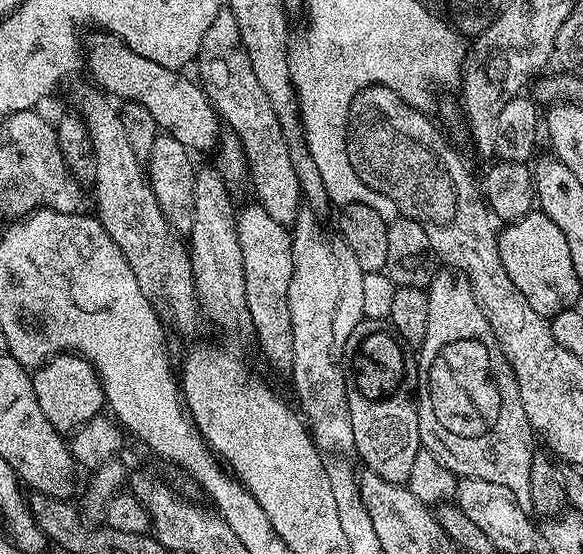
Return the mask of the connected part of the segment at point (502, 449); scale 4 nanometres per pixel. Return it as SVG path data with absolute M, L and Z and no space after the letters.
M450 266L435 271L434 277L430 279L426 297L428 298L428 334L424 334L424 342L416 352L418 362L418 390L416 393L418 402L418 438L421 447L426 448L432 454L436 454L436 458L440 458L440 462L444 462L444 466L448 466L448 470L452 470L455 474L473 474L512 490L516 502L520 502L522 508L529 509L530 487L532 486L532 458L536 455L536 448L534 448L536 433L533 426L528 422L528 414L524 414L524 402L520 398L520 390L516 386L516 378L510 368L510 363L506 361L506 355L500 350L498 339L495 338L488 326L488 318L484 314L484 310L480 310L480 306L476 302L469 280L462 275L461 271Z

